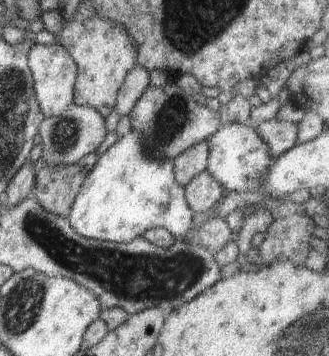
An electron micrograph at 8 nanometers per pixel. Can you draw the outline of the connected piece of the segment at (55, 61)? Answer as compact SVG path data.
M35 43L28 51L28 65L32 73L33 87L37 103L44 118L62 115L66 109L73 105L75 82L77 79L77 66L67 49L62 45L40 45Z

